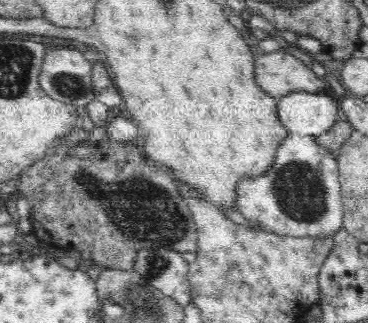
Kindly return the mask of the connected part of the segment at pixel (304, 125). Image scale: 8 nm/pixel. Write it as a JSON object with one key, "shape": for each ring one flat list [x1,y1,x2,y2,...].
{"shape":[[300,90,278,99,278,119,290,133,315,137,336,122,340,104,332,95]]}

